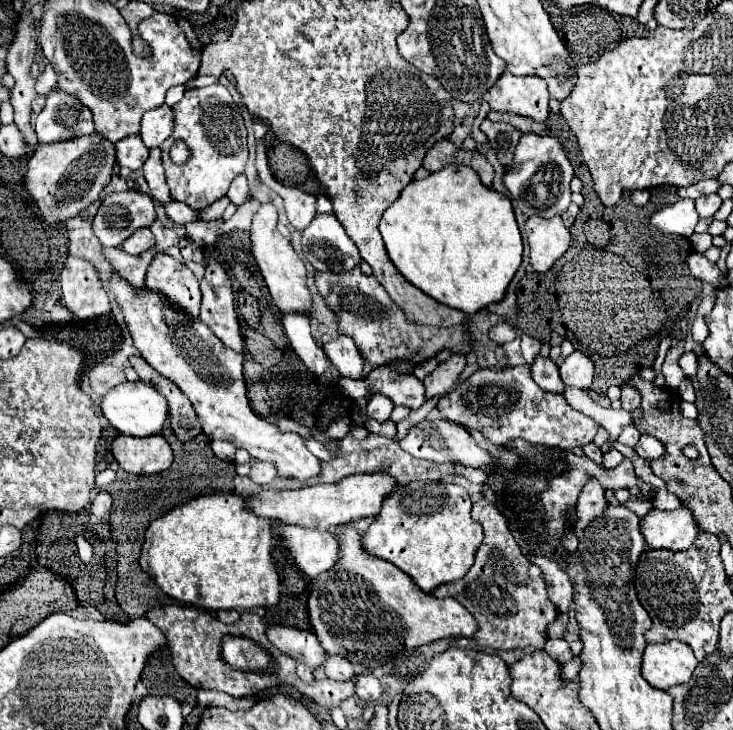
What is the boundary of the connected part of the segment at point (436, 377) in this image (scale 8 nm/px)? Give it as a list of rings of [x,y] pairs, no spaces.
[[[457,353],[451,355],[451,359],[447,359],[445,363],[439,363],[437,369],[423,379],[425,399],[441,397],[443,393],[447,393],[453,387],[453,383],[457,381],[457,377],[461,375],[463,367],[465,367],[465,357],[457,355]]]

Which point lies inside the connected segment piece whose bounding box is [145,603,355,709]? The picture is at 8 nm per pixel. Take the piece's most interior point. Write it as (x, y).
(194, 636)

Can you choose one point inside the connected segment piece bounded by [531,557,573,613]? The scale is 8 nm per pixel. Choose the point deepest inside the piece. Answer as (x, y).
(560, 587)

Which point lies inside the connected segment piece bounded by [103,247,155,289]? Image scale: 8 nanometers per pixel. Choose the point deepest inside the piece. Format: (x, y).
(132, 269)

